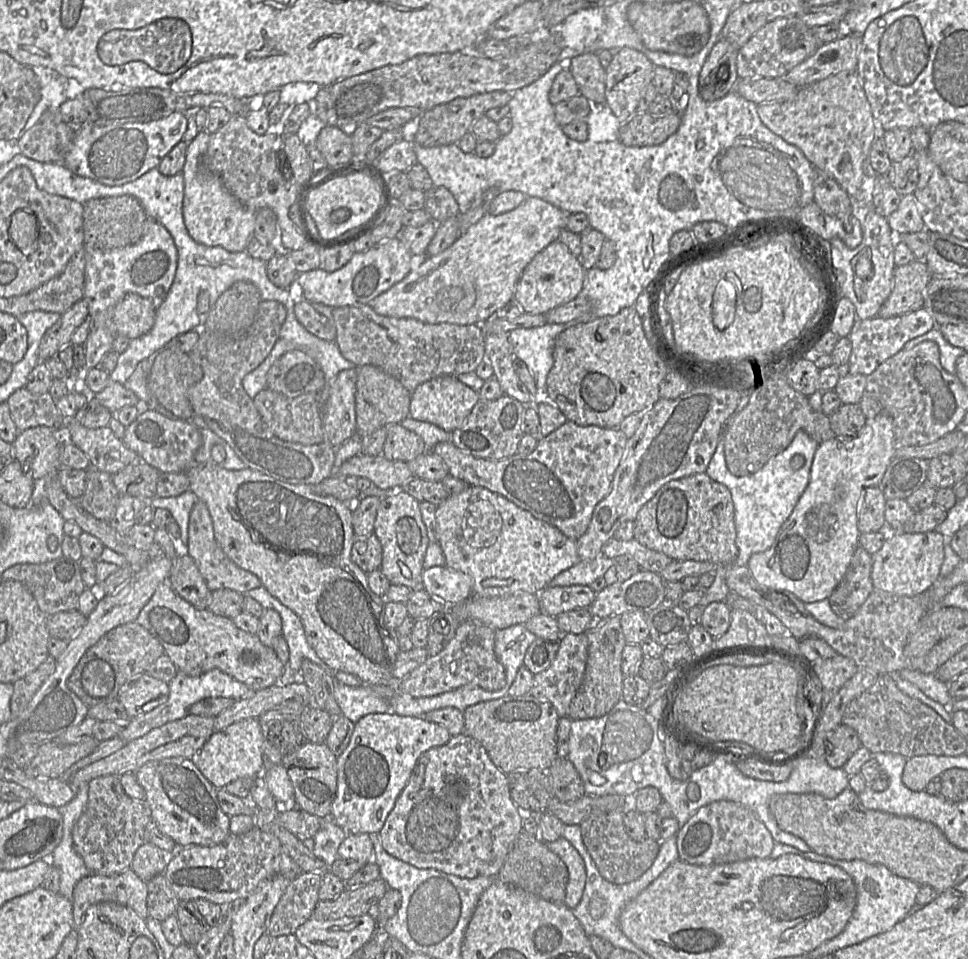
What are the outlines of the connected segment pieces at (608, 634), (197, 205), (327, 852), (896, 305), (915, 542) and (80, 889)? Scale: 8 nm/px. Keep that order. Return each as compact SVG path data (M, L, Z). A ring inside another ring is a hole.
M620 616L597 619L585 632L588 638L588 657L583 682L570 703L571 720L599 718L608 713L622 699L624 675L621 668L622 651L626 645Z
M199 131L187 146L182 170L184 224L189 235L197 243L222 247L230 252L245 251L254 234L256 211L247 208L225 188L218 176L204 168L203 155L207 150L210 135L207 131Z
M323 819L321 828L313 837L313 854L329 867L338 858L338 849L348 833L331 819Z
M915 260L894 270L893 289L877 313L877 317L890 318L916 311L924 305L924 291L933 277L924 261Z
M936 531L888 533L881 549L872 555L871 578L874 589L897 596L913 597L927 591L939 578L944 561L945 537Z
M131 868L111 876L88 875L79 880L73 889L74 929L80 927L87 909L99 902L127 906L145 919L149 917L147 896L147 882Z

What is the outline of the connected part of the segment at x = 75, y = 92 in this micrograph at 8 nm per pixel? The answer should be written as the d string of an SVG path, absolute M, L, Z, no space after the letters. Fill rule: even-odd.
M30 66L35 73L40 86L40 100L35 105L31 115L29 116L25 126L21 130L21 135L30 129L46 111L58 111L62 103L68 99L81 97L86 89L74 78L68 78L56 70L44 66Z

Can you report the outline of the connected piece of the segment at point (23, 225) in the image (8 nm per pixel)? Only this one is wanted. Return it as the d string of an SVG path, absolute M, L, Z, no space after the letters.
M28 208L16 210L11 217L9 236L24 254L35 251L38 238L38 222Z

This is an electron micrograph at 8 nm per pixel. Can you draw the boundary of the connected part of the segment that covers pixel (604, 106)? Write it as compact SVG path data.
M607 103L592 104L586 118L588 140L592 142L610 142L618 139L620 120L613 114Z

